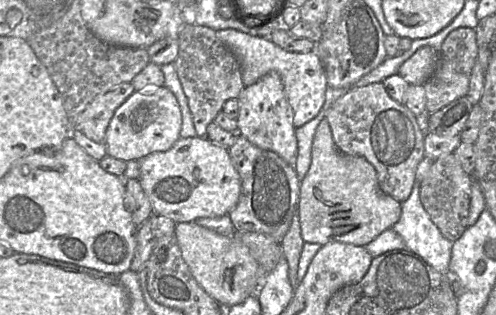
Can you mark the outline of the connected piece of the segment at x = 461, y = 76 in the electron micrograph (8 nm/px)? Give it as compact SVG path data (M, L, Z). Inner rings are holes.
M460 27L447 35L439 49L436 69L433 75L424 83L426 111L429 113L436 112L457 98L467 95L477 55L478 47L475 29Z

